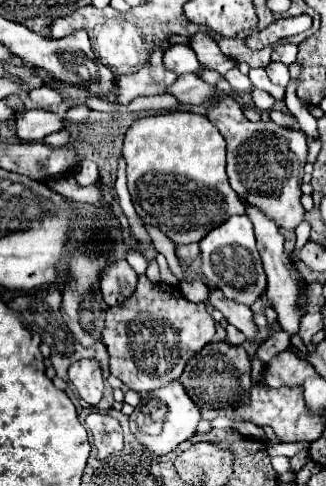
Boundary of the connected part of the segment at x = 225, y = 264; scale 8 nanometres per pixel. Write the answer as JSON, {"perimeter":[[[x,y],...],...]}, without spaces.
{"perimeter":[[[233,215],[223,225],[215,227],[201,239],[201,271],[203,275],[225,293],[227,299],[251,305],[267,285],[265,271],[261,267],[261,257],[255,247],[253,223],[247,215]]]}

